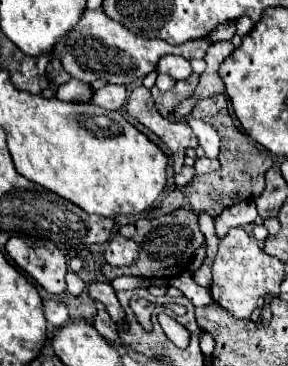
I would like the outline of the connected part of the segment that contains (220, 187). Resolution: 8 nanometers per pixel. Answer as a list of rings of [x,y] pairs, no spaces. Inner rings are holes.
[[[220,94],[220,96],[210,96],[210,98],[204,98],[204,100],[198,100],[198,104],[188,114],[188,118],[202,118],[204,122],[210,122],[220,136],[220,154],[218,154],[220,170],[204,174],[204,176],[194,176],[194,180],[186,186],[186,198],[192,204],[192,208],[196,212],[206,210],[208,214],[212,214],[216,218],[218,216],[218,204],[222,208],[226,208],[230,204],[236,204],[238,200],[248,198],[248,196],[256,198],[264,188],[266,170],[272,168],[272,160],[268,158],[270,152],[266,148],[262,148],[256,140],[248,138],[248,134],[244,134],[236,128],[234,120],[228,114],[226,96]]]

